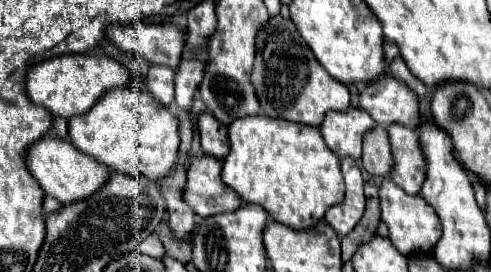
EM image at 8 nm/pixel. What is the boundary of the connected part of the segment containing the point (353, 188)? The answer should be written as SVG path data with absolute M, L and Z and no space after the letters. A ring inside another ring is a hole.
M351 157L341 159L341 173L345 179L345 199L327 209L325 221L343 237L355 229L365 211L365 195L363 195L363 175Z

